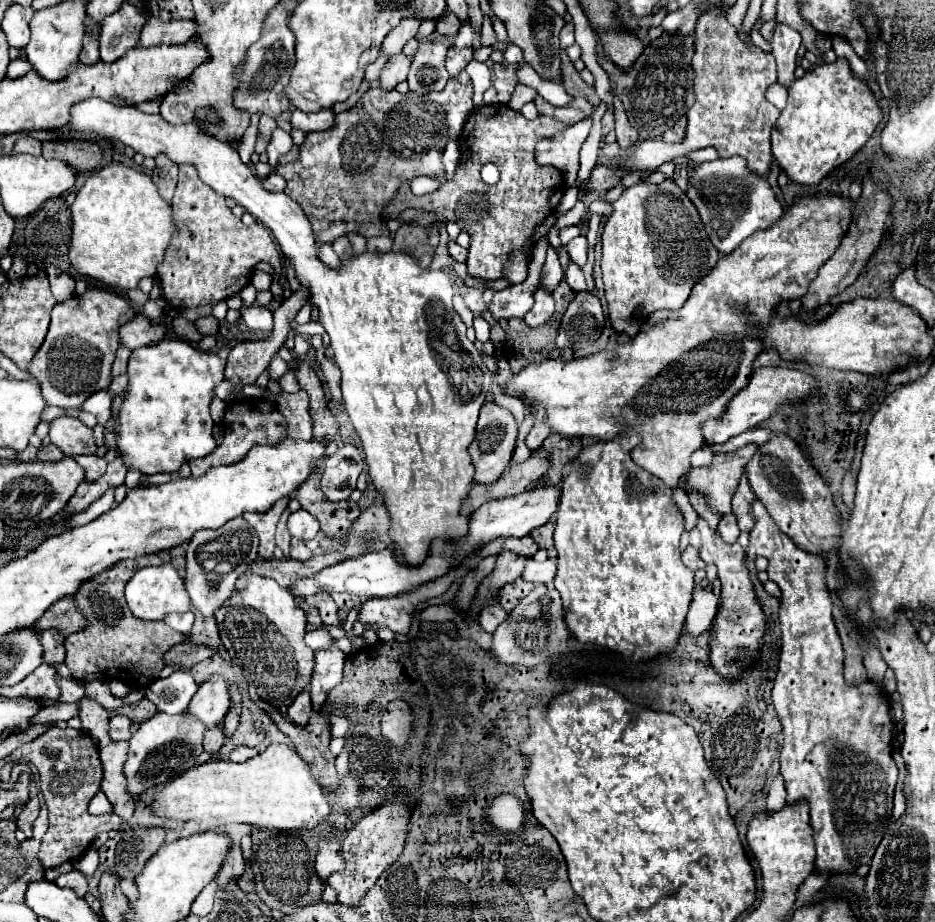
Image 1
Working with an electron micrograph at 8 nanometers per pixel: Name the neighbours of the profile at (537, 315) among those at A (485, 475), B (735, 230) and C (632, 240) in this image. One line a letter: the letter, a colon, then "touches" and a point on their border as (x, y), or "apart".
A: apart
B: apart
C: apart

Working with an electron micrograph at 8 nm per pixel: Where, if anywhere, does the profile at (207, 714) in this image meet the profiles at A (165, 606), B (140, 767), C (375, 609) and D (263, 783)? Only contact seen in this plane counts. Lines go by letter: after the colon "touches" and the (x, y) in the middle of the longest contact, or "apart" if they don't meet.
A: apart
B: touches (196, 718)
C: apart
D: apart

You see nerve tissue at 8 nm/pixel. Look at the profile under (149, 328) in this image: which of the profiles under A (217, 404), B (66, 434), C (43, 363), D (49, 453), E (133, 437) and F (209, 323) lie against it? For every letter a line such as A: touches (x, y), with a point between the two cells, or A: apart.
A: apart
B: apart
C: touches (123, 326)
D: apart
E: touches (149, 344)
F: apart

